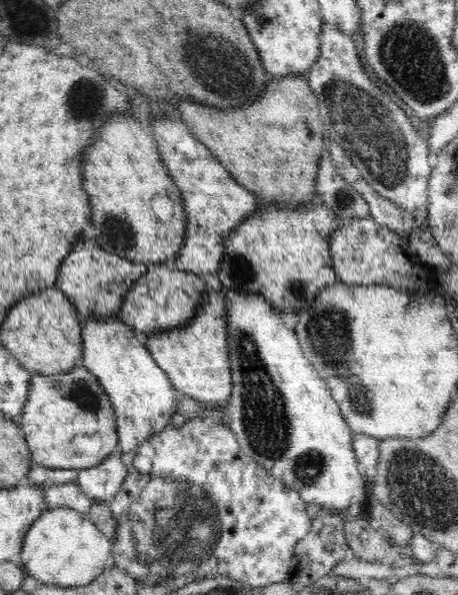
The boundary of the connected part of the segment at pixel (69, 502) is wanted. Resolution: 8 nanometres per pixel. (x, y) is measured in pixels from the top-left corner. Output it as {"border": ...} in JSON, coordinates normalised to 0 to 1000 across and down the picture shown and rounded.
{"border":[[[124,812],[111,818],[94,817],[94,830],[98,830],[98,849],[90,866],[103,857],[120,854],[155,854],[172,862],[197,862],[203,840],[172,822],[170,812]]]}

